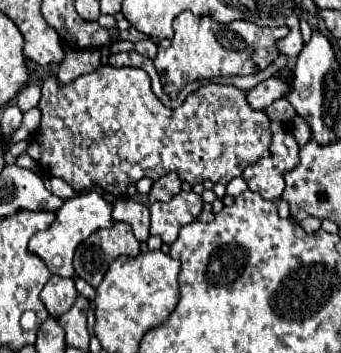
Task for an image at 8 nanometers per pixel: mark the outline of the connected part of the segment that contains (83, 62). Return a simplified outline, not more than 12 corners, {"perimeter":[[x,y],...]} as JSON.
{"perimeter":[[68,50],[58,80],[66,84],[102,64],[94,50]]}

